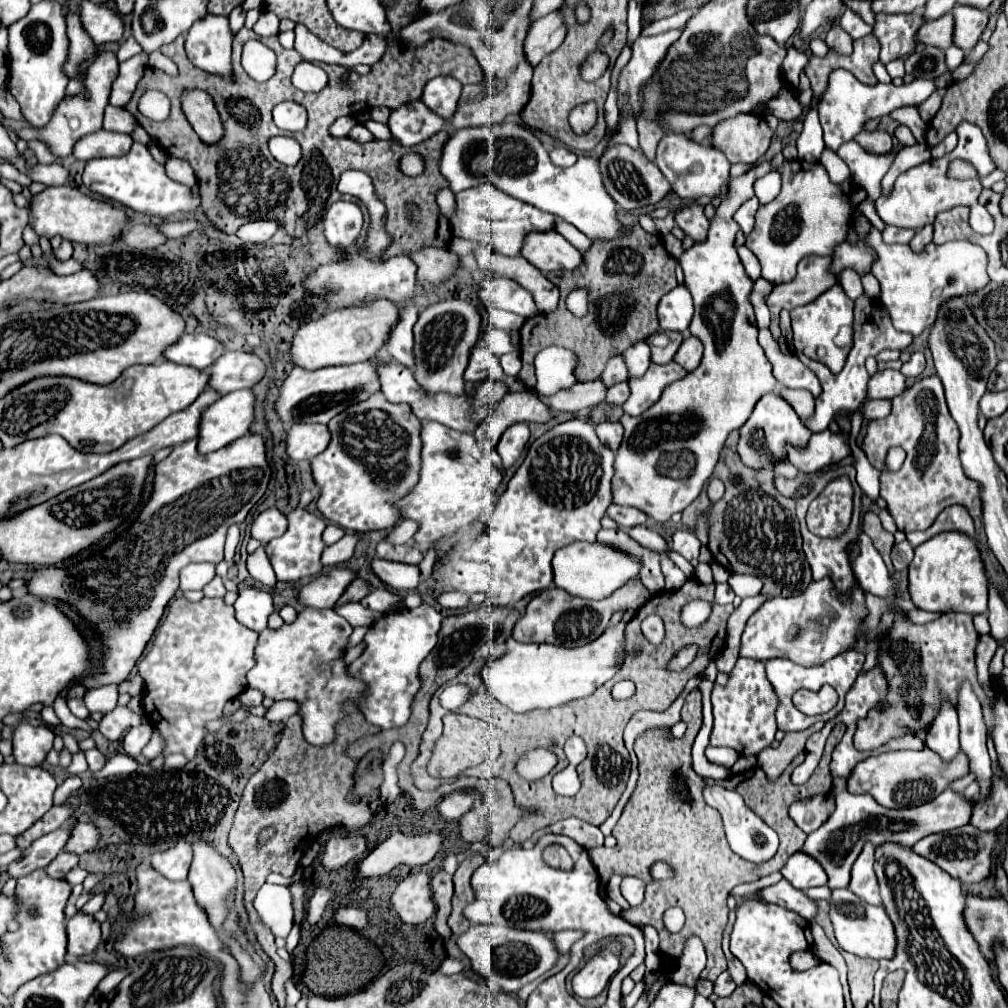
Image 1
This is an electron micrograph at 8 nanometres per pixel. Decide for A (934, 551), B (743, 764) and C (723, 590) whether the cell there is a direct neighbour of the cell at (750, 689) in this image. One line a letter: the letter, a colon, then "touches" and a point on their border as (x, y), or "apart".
A: apart
B: touches (748, 755)
C: apart

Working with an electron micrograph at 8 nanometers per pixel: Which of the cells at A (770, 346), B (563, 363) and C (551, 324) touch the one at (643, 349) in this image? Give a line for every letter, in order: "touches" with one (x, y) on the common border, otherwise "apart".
A: apart
B: apart
C: touches (633, 344)

